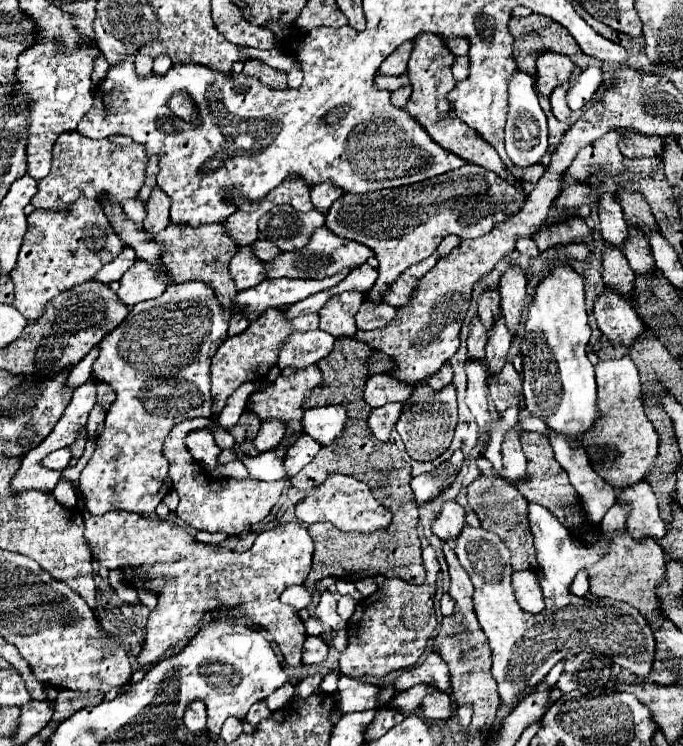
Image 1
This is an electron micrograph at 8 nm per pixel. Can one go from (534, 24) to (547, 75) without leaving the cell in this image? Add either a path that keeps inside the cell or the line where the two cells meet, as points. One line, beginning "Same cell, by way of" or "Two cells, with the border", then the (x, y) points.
Two cells, with the border (535, 77), (537, 72), (537, 59), (542, 54), (544, 54), (544, 52), (557, 52), (569, 56), (571, 59), (573, 59), (577, 67)

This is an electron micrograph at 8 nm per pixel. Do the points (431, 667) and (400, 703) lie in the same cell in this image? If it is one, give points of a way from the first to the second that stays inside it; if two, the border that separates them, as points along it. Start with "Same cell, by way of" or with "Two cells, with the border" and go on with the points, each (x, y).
Two cells, with the border (399, 693), (405, 692), (406, 690), (409, 690), (412, 686), (418, 684), (434, 685), (437, 688), (437, 691)

